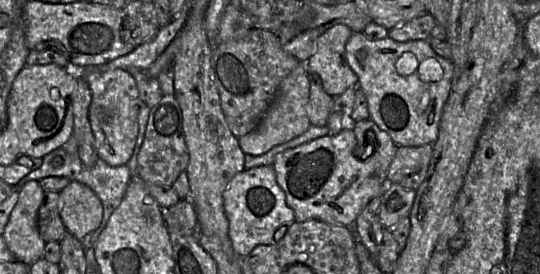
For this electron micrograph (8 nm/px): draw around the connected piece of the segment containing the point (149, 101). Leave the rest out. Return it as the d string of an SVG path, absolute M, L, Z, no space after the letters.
M135 67L127 69L136 81L139 96L139 110L137 115L138 133L132 156L137 157L145 136L145 130L151 108L162 98L159 81L157 78L149 77L147 72Z

